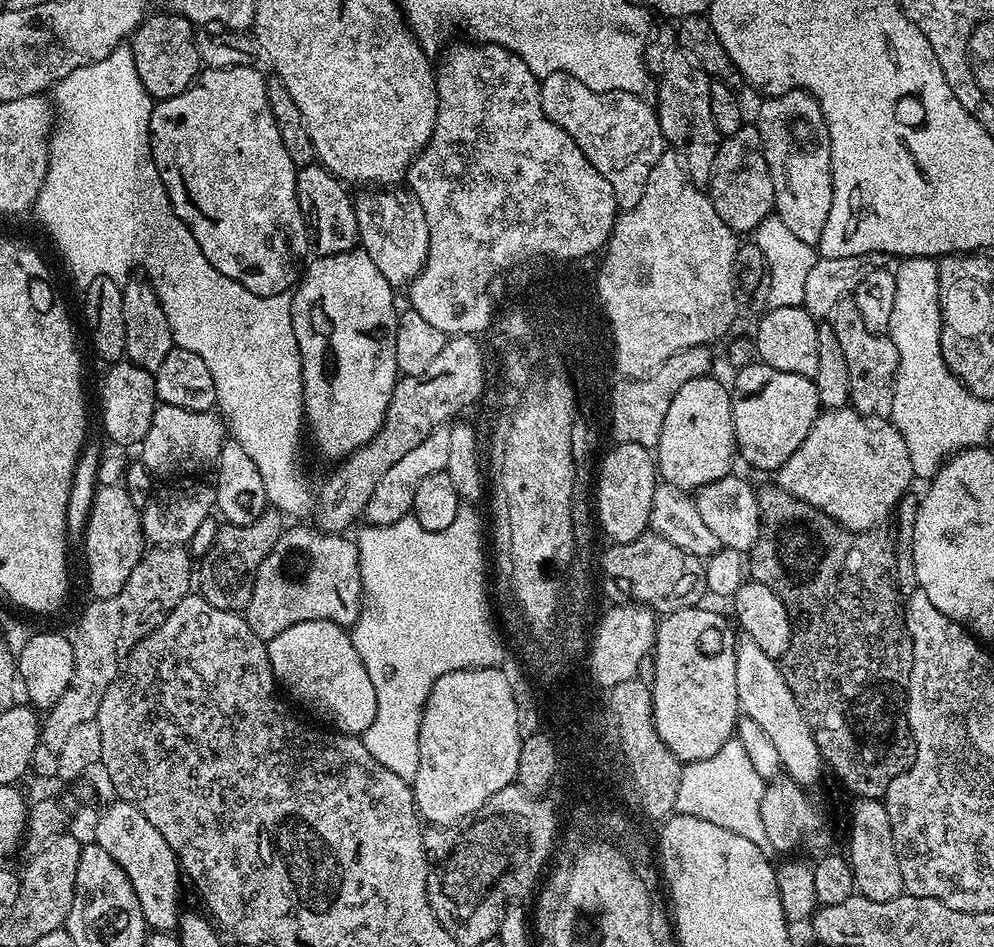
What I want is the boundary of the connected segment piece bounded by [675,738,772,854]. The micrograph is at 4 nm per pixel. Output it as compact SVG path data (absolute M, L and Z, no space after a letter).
M739 738L727 740L714 754L705 760L694 760L683 765L678 782L678 798L675 811L681 816L702 818L702 822L714 822L722 830L730 830L758 846L761 852L772 852L770 838L766 838L766 826L762 826L762 798L766 780L760 777L750 753Z

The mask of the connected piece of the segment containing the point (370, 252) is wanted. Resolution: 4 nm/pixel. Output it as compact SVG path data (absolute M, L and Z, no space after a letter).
M372 190L369 196L355 201L356 217L358 218L359 247L378 266L378 274L386 278L386 282L393 290L407 289L417 274L424 269L428 260L428 247L430 246L430 230L426 222L426 214L422 214L422 202L413 196L411 191L396 192L400 190Z

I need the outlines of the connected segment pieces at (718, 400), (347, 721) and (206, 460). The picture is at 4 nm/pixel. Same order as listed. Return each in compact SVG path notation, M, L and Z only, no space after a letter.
M712 379L687 382L675 395L662 423L658 472L663 483L681 490L705 488L733 471L732 456L734 460L737 447L732 425L732 397L727 387Z
M328 620L302 622L282 630L282 634L267 641L268 657L277 681L304 700L317 704L339 731L363 734L376 717L374 682L366 674L362 658L352 645L352 637L341 625Z
M160 406L157 407L150 422L150 430L142 441L139 459L156 478L172 476L175 472L196 472L207 464L209 467L215 461L224 443L226 424L215 411L191 412L181 408Z

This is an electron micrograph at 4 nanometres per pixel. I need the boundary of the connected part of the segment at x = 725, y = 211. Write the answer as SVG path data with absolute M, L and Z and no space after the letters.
M745 122L737 132L721 139L710 199L714 210L718 210L718 218L722 218L728 229L737 234L752 234L763 219L773 215L776 206L774 182L770 178L770 166L764 157L762 138L755 123Z

